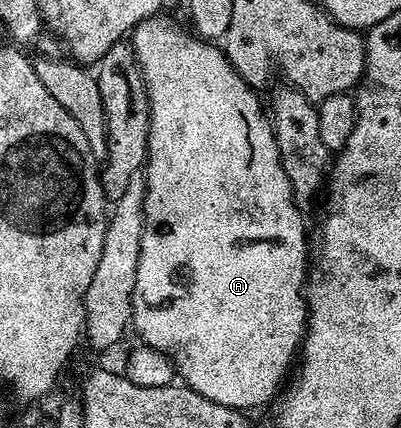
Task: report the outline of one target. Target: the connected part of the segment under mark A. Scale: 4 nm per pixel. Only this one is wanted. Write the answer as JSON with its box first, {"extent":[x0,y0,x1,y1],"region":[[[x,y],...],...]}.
{"extent":[130,16,310,412],"region":[[[168,16],[142,20],[132,29],[130,35],[132,52],[136,55],[136,65],[140,68],[144,85],[148,87],[150,104],[148,156],[142,170],[148,191],[144,201],[142,252],[138,252],[138,280],[136,295],[132,301],[131,329],[140,333],[139,341],[145,347],[157,350],[171,359],[175,373],[182,379],[183,385],[206,396],[206,400],[214,400],[214,404],[249,412],[248,410],[256,410],[259,406],[266,405],[268,401],[271,403],[281,393],[297,361],[298,351],[308,328],[308,300],[305,290],[310,269],[310,238],[308,242],[307,236],[304,235],[301,207],[292,194],[290,180],[286,180],[286,172],[278,156],[278,144],[274,140],[272,123],[265,107],[264,110],[260,107],[260,98],[256,95],[259,93],[248,86],[242,76],[238,76],[238,72],[229,64],[228,57],[219,45],[197,38],[191,29],[183,30],[178,23],[164,17]]]}

